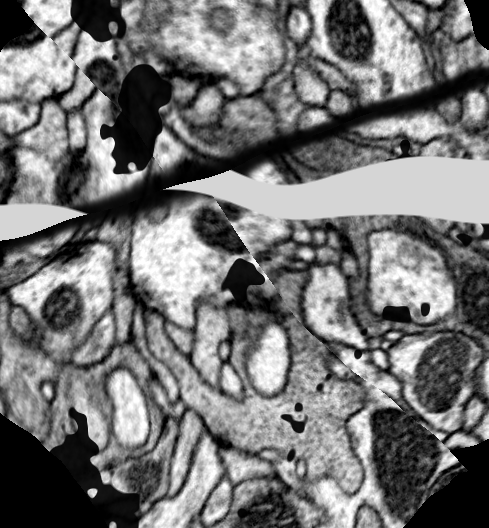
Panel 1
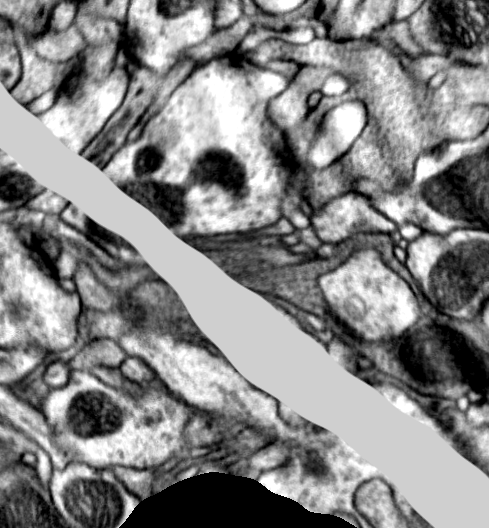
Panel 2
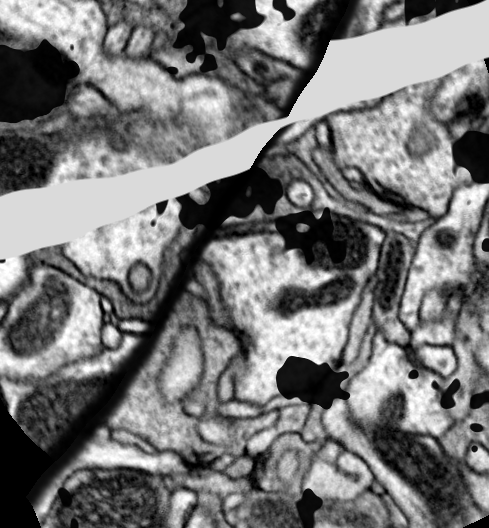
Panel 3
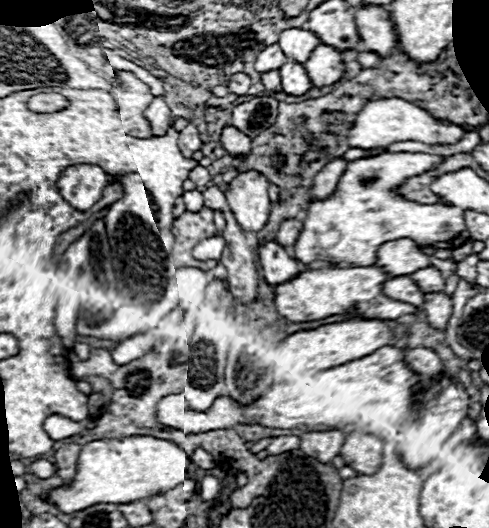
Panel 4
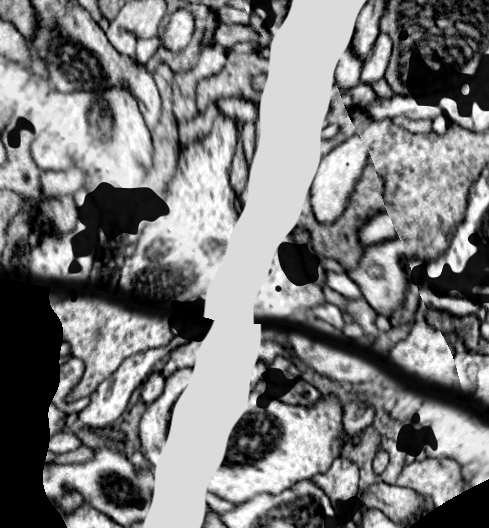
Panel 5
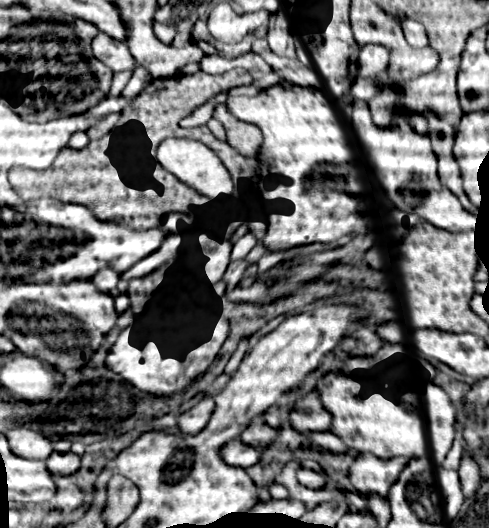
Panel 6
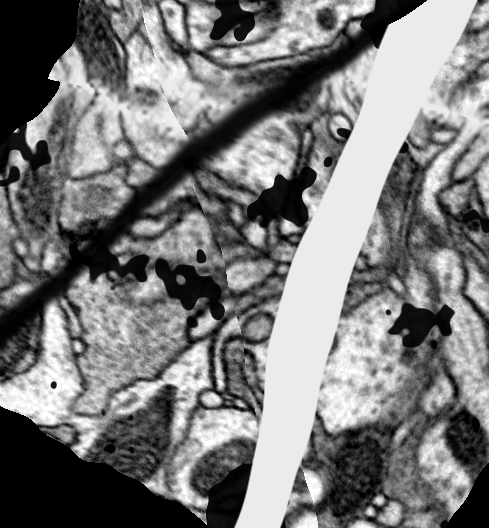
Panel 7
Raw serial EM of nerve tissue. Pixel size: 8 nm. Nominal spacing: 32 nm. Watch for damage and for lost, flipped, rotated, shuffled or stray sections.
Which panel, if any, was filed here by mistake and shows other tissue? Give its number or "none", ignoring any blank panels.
4

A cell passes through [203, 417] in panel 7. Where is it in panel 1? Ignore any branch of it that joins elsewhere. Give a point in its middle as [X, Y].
[435, 365]

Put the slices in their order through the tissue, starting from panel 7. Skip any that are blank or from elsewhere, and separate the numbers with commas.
7, 3, 5, 6, 2, 1

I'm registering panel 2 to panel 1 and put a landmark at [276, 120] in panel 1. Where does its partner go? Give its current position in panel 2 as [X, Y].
[110, 308]

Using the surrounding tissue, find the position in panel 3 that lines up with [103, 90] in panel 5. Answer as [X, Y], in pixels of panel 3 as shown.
[384, 430]

